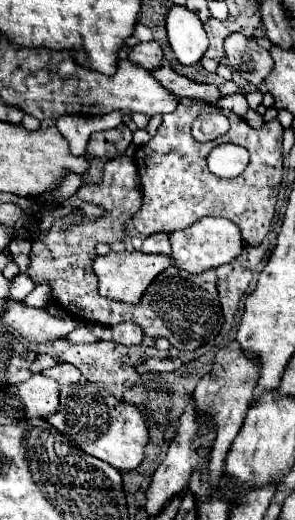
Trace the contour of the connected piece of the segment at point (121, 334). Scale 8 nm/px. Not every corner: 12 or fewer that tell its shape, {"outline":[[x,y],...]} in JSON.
{"outline":[[136,323],[110,327],[112,339],[122,345],[142,343],[142,329]]}

